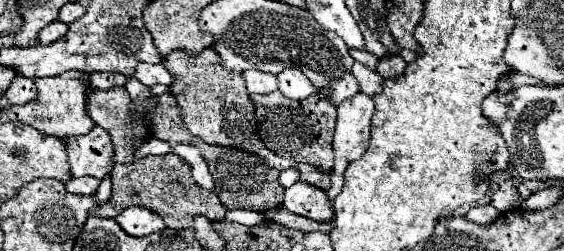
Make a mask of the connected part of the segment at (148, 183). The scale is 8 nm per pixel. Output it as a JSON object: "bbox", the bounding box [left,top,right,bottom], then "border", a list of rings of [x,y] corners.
{"bbox":[91,155,227,229],"border":[[[159,155],[159,157],[143,157],[129,165],[115,165],[111,173],[111,201],[105,205],[97,205],[91,209],[95,217],[117,217],[123,209],[131,205],[141,205],[153,209],[157,215],[165,219],[165,225],[171,229],[187,229],[193,227],[193,219],[197,215],[207,217],[209,221],[220,221],[227,209],[217,197],[215,191],[207,191],[195,183],[191,177],[191,167],[177,155]]]}

